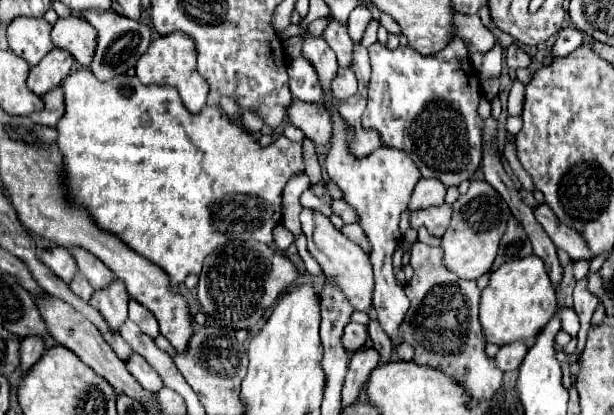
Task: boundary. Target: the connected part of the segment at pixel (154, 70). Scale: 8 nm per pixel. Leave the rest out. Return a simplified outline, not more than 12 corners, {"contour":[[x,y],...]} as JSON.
{"contour":[[184,33],[154,39],[138,59],[144,85],[178,89],[190,113],[206,107],[208,83]]}

